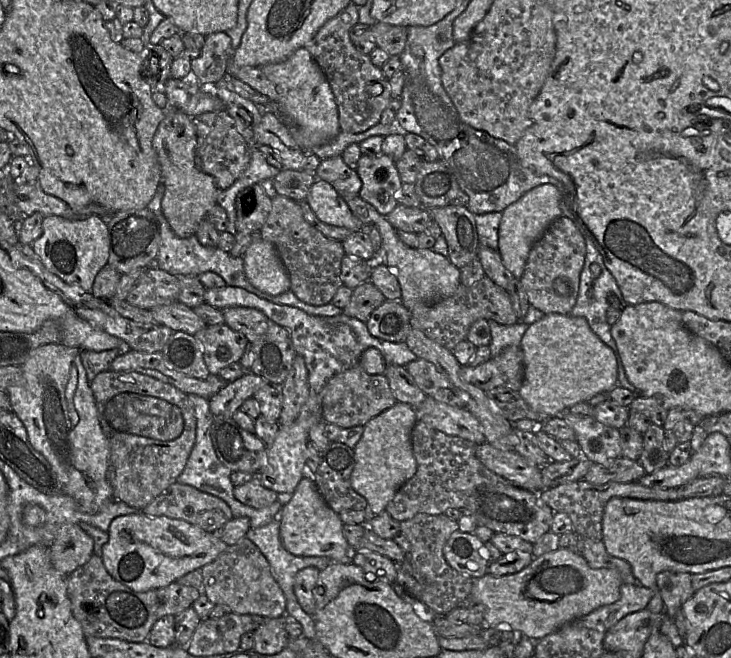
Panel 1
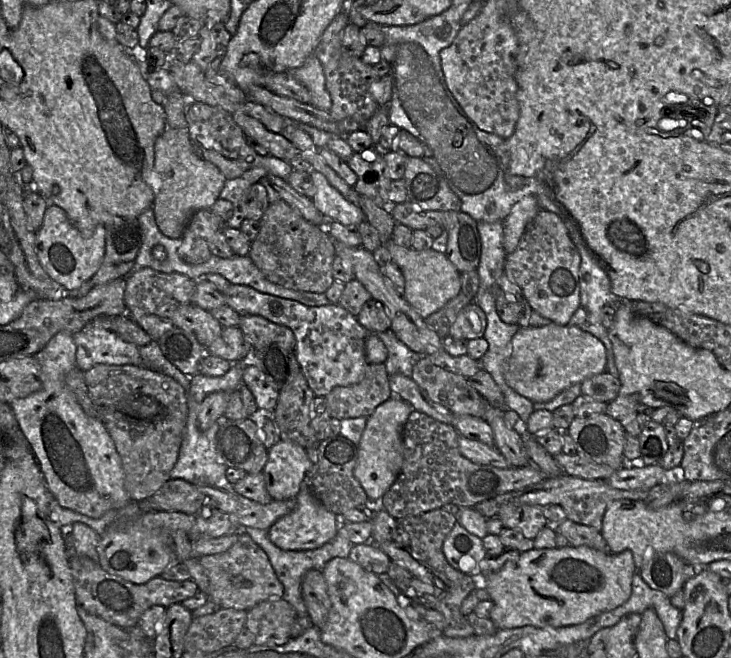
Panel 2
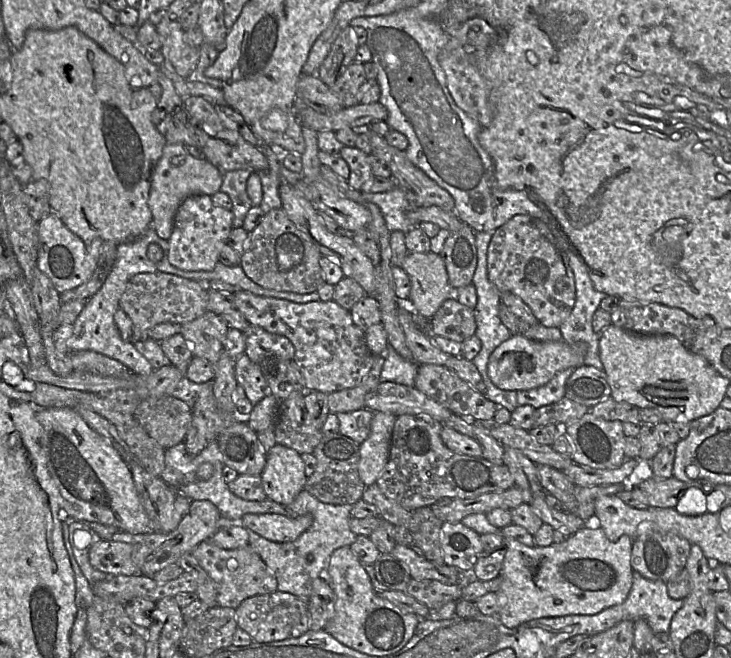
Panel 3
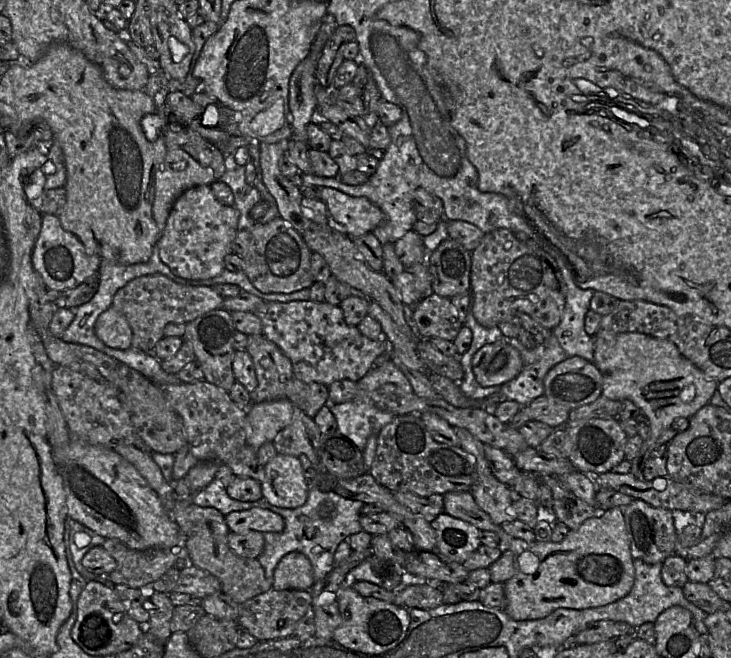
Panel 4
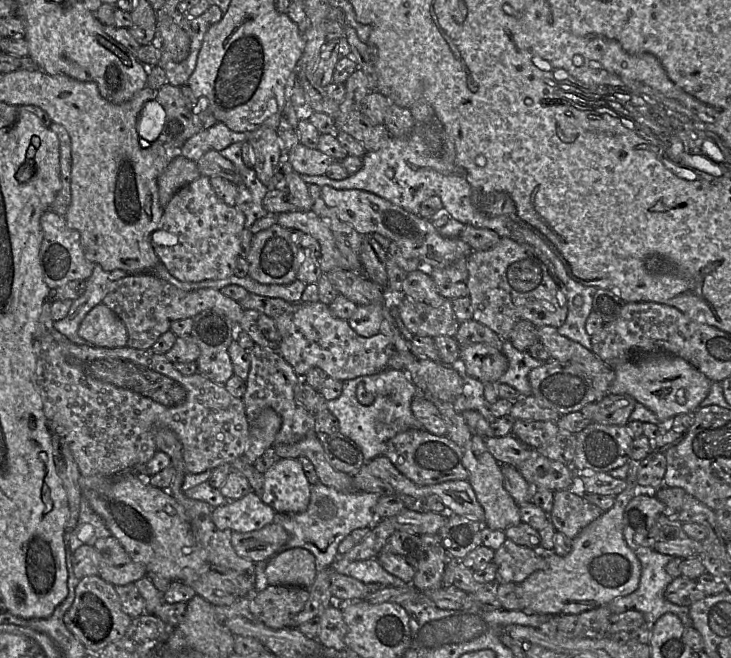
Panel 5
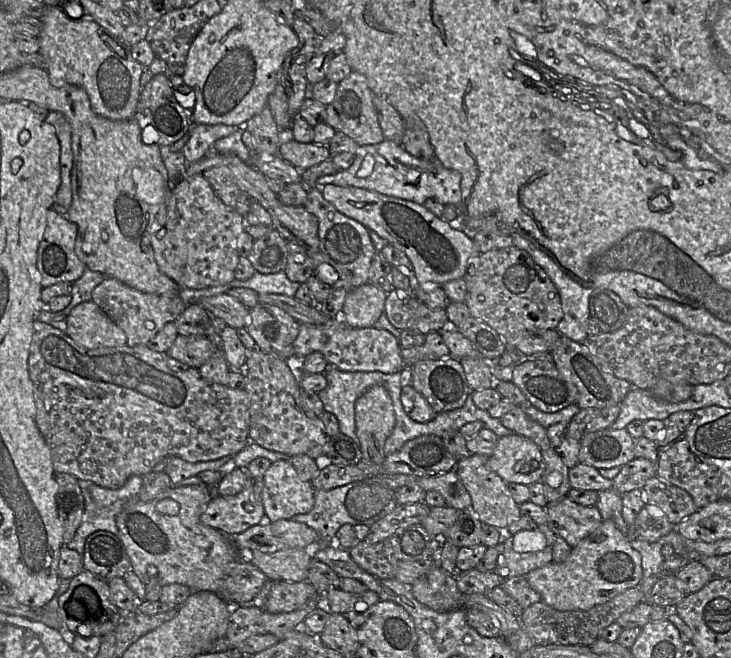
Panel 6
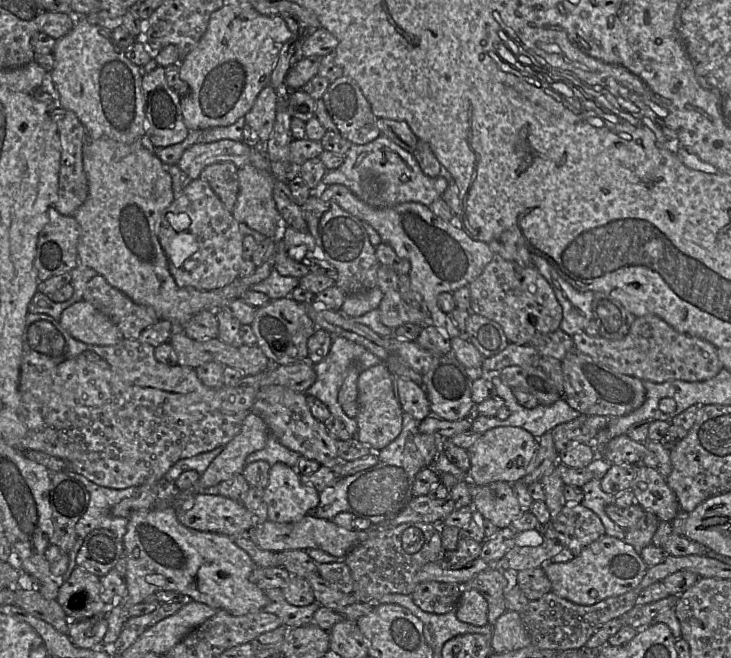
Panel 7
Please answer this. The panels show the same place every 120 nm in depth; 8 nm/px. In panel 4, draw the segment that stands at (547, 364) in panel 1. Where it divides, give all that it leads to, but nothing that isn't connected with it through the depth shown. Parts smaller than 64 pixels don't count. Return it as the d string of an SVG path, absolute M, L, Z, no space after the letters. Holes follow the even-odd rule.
M506 341L481 347L472 358L472 370L482 387L502 385L522 370L520 352Z

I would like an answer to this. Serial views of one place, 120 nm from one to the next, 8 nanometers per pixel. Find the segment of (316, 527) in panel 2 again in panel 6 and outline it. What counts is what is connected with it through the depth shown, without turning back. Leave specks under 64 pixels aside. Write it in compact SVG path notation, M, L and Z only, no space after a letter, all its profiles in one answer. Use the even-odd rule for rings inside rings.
M247 467L245 468L240 468L240 469L243 469L246 473L247 473L247 480L246 480L246 487L243 489L242 492L236 494L236 495L233 495L233 496L217 496L215 498L212 498L208 503L207 505L205 506L203 512L201 513L201 516L200 516L200 520L201 522L207 526L207 527L211 527L213 529L216 529L216 530L219 530L220 532L222 532L224 535L226 535L228 538L231 538L233 537L234 535L236 534L240 534L242 532L244 532L245 530L247 530L248 528L254 526L254 525L258 525L260 524L262 521L265 521L265 511L264 511L264 507L263 507L263 504L261 502L261 500L255 500L255 498L253 497L252 495L252 491L251 491L251 485L252 485L252 481L254 480L250 474L247 472Z

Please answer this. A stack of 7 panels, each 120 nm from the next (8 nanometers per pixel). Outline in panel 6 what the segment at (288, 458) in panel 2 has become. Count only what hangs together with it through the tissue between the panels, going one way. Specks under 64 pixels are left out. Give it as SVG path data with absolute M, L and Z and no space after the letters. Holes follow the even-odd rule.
M291 462L271 463L264 473L261 492L265 521L275 522L308 513L314 505L314 493L311 483L300 479Z

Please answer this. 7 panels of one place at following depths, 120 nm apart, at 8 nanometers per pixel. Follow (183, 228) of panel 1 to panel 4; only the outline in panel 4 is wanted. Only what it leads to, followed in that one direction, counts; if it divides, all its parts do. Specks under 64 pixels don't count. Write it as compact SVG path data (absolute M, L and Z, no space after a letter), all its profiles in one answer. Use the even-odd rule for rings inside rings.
M181 148L167 149L155 175L153 218L160 232L175 200L186 190L198 185L211 185L216 179L211 168L202 166Z

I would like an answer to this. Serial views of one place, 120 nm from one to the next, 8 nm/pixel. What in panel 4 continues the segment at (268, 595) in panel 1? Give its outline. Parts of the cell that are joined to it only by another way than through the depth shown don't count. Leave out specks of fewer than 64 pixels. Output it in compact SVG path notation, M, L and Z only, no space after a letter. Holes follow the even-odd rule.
M175 499L171 516L177 523L180 533L185 536L190 564L214 575L221 583L222 592L234 602L241 604L272 588L258 559L236 555L228 545L230 530L225 516L213 507L195 505L190 499Z

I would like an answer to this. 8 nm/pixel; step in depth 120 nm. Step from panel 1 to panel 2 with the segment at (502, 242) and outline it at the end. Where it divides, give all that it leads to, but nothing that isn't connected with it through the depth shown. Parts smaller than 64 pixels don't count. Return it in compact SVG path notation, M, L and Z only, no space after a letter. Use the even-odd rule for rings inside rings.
M528 195L513 205L503 220L503 248L506 254L512 253L518 246L526 226L541 210L535 196Z

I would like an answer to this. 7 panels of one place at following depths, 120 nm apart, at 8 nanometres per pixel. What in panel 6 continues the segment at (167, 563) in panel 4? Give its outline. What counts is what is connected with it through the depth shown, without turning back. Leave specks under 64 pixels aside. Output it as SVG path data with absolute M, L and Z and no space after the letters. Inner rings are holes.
M96 531L85 541L83 568L99 579L122 578L131 570L131 562L118 536L108 531Z

